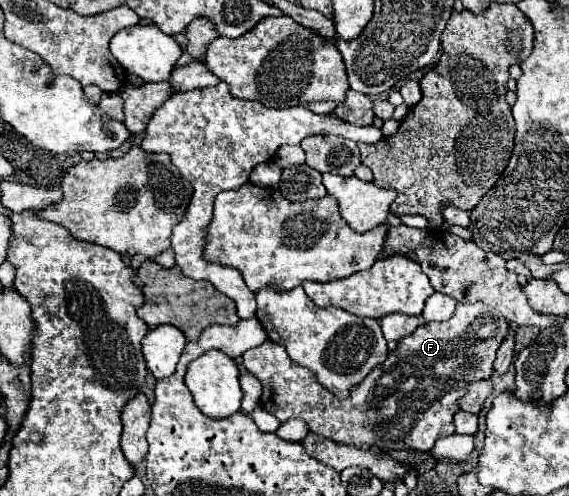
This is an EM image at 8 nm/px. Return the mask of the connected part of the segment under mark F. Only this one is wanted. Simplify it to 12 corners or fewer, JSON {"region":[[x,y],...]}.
{"region":[[483,302],[405,336],[349,400],[265,340],[243,354],[281,420],[381,452],[455,432],[507,320]]}

